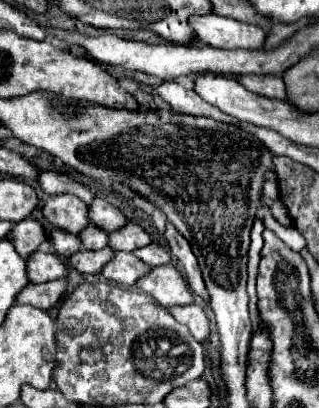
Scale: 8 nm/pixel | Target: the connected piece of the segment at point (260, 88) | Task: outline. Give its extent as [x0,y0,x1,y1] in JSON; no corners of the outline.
[238,74,286,100]

